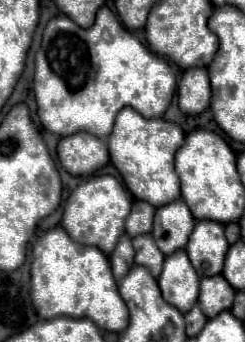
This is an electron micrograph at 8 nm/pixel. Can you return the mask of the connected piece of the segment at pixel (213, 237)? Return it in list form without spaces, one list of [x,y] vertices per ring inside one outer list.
[[[201,220],[195,224],[187,242],[187,254],[199,276],[217,276],[223,270],[229,244],[223,234],[223,224]]]

